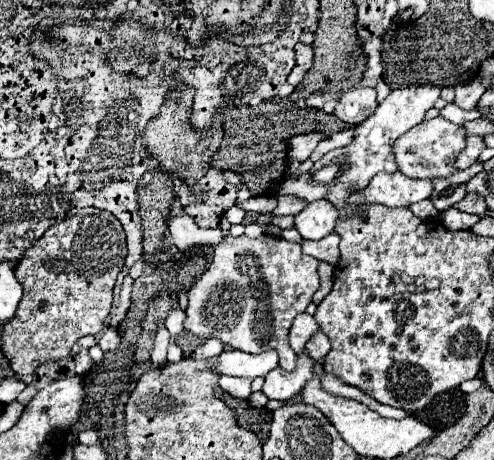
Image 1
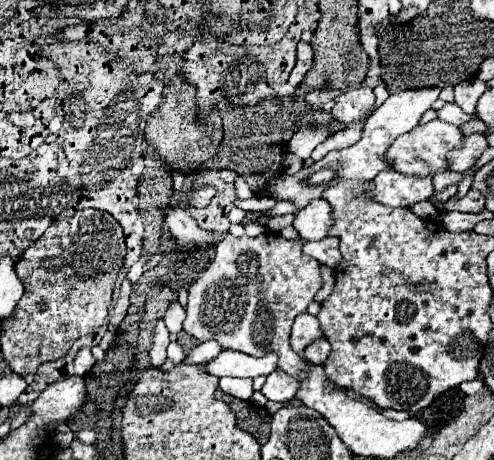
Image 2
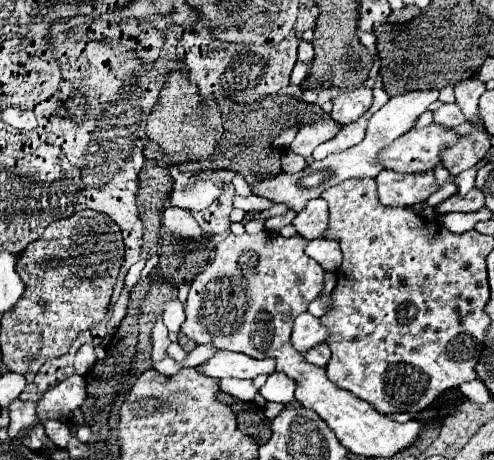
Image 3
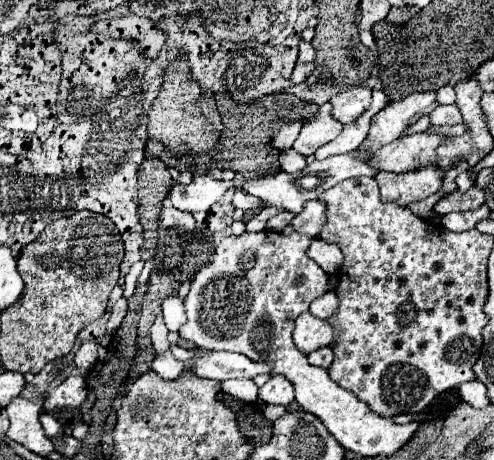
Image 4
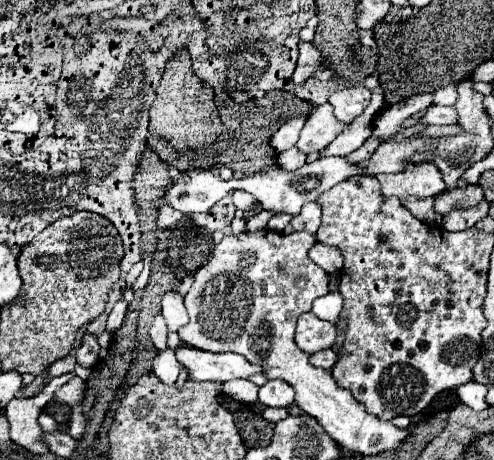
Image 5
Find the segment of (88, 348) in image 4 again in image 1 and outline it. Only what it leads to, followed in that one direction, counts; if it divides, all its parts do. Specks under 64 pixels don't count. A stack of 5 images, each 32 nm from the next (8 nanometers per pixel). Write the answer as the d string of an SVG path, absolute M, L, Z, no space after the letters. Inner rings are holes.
M80 350L78 354L76 354L76 358L74 358L74 362L76 362L76 374L86 374L92 366L94 366L94 360L90 358L90 354L88 354L88 350Z

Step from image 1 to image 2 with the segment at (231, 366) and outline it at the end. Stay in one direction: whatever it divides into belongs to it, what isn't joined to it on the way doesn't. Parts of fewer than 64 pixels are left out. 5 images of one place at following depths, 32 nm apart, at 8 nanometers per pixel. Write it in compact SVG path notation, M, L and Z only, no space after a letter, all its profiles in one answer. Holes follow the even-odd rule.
M222 350L216 358L212 358L206 364L206 372L212 376L236 376L236 378L256 378L256 376L268 376L276 370L276 356L266 354L262 358L248 356L242 352Z

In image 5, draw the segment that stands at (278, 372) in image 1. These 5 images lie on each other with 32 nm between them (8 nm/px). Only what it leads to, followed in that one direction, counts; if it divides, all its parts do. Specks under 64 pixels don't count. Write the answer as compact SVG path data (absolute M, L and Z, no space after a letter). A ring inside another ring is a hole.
M270 380L260 388L258 402L270 408L288 408L294 402L294 390L282 380Z

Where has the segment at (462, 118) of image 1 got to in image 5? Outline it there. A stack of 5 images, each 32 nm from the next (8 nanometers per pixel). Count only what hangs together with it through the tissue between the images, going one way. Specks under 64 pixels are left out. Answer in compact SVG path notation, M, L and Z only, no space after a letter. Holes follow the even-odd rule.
M430 106L420 118L418 124L456 124L456 108L454 106Z

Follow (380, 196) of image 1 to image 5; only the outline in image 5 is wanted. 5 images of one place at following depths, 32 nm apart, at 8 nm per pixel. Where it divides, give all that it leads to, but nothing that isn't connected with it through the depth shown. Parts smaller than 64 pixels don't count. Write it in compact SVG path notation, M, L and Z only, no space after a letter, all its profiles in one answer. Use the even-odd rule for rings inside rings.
M412 164L404 172L380 174L382 194L408 198L408 196L436 196L444 192L446 184L440 170L434 164Z

